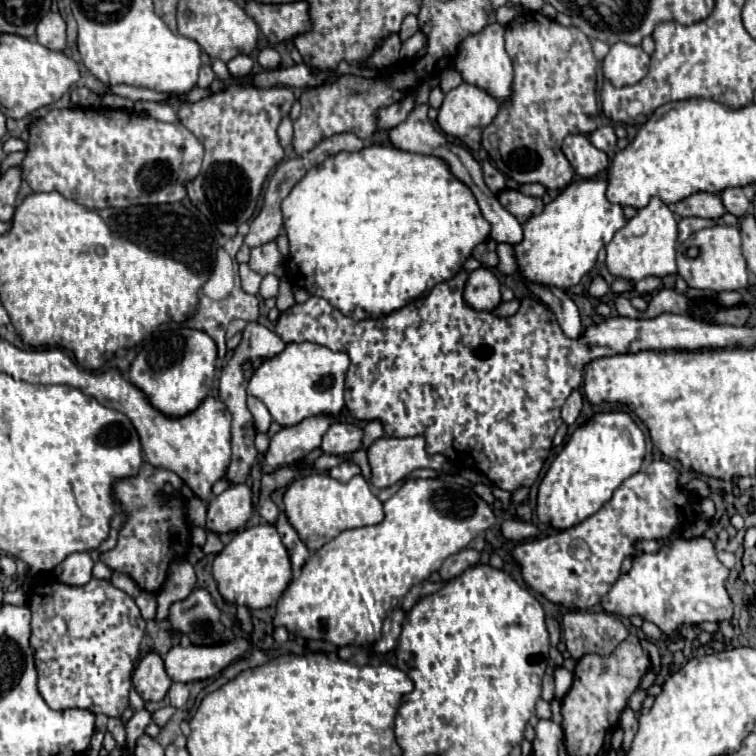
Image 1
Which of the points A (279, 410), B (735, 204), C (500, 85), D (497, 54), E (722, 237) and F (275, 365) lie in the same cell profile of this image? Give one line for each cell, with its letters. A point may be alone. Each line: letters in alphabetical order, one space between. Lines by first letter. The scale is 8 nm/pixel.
A F
B
C D
E

